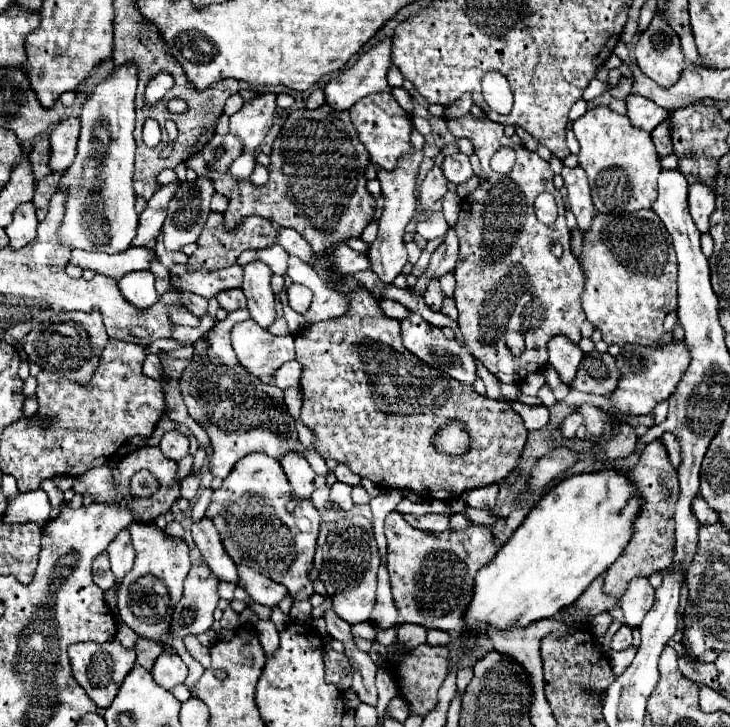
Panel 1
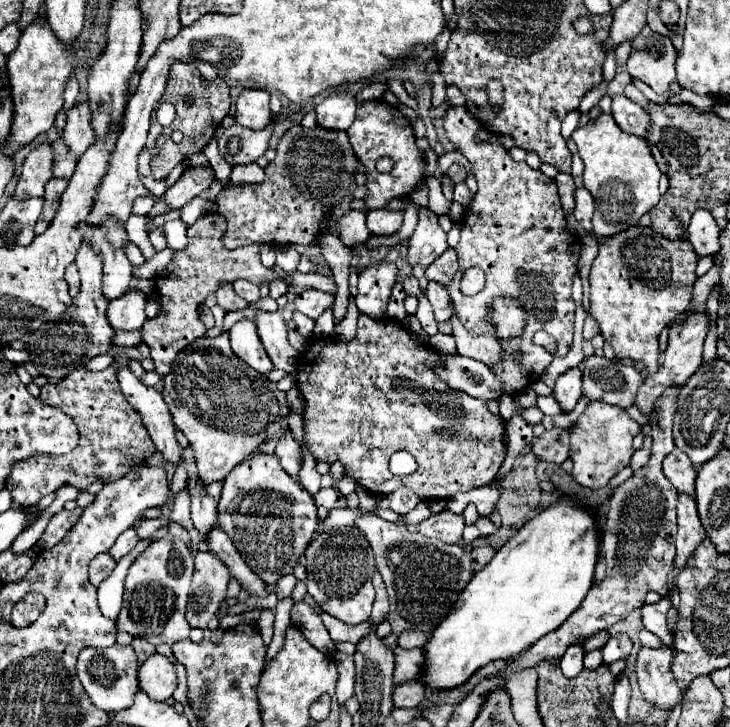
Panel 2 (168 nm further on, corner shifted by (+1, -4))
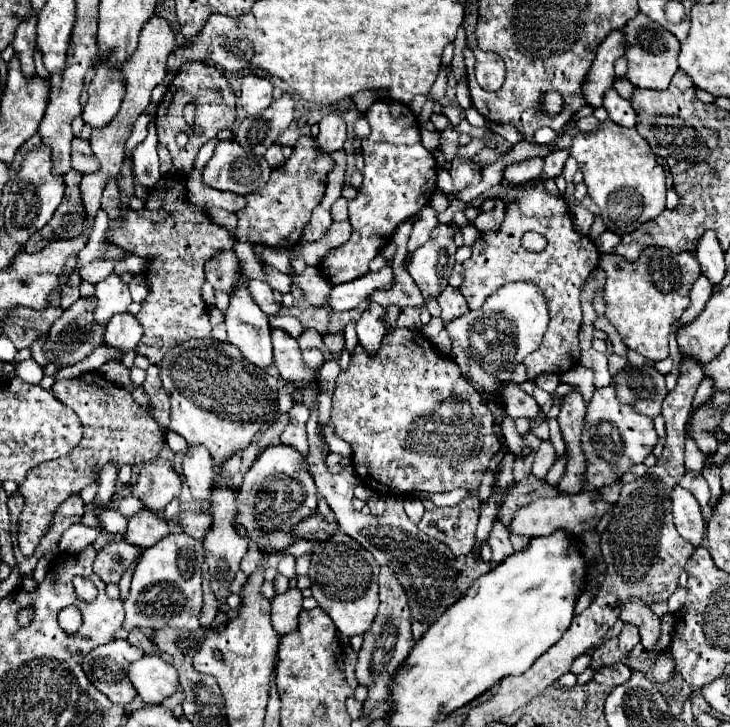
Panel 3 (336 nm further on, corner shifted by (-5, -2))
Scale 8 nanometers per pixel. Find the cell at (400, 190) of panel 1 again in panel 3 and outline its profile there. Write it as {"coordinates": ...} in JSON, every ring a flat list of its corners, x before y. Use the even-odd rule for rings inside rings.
{"coordinates":[[371,302,359,322,357,322,357,338,359,338,359,344,365,346,369,352,375,352,381,344,381,338,385,334,385,328,387,328,387,322,385,322,385,308,379,306,377,302]]}

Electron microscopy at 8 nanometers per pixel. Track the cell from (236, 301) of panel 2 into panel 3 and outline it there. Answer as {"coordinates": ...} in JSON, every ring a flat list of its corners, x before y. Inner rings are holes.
{"coordinates":[[223,250,213,256,205,266,207,282,225,294,233,294,237,290,237,282,241,280,241,264,233,250]]}

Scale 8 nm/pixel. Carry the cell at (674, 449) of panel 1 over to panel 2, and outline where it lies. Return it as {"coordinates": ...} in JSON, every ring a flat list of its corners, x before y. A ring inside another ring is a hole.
{"coordinates":[[675,448,675,452,671,452,671,454,665,458,663,472,665,472,665,476,671,480,671,484,677,488,677,492,695,496,697,470,695,470,695,466,691,464,691,460,685,456,685,452,681,452,679,448]]}

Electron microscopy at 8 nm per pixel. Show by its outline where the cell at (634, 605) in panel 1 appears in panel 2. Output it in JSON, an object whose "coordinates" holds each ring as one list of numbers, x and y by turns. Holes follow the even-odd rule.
{"coordinates":[[663,598,657,604,645,604,641,608,641,612,643,612,643,628,647,628,659,640,663,640,665,646,671,646,673,644,673,634,669,632,667,622,665,622,665,614,667,614,667,610,671,606,673,606,671,600,669,598]]}

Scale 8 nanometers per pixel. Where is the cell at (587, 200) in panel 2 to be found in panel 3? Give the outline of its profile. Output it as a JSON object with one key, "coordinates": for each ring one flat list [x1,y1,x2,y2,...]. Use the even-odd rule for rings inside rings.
{"coordinates":[[575,206,573,208,573,224,577,230,589,230,589,226,595,222,595,214,591,214,589,210,581,208,581,206]]}

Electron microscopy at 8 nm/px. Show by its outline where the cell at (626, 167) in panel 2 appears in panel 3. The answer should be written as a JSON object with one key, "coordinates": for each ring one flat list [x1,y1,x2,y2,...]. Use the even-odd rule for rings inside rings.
{"coordinates":[[605,120,593,132,579,132,569,150,585,174,583,182,587,184,589,196,601,210,607,230,623,236,663,212,667,192,665,170,657,162,649,142,641,138,637,130,621,128,611,120]]}

